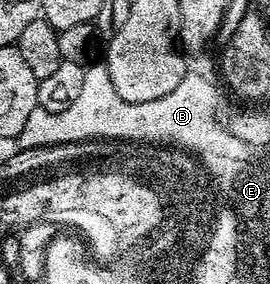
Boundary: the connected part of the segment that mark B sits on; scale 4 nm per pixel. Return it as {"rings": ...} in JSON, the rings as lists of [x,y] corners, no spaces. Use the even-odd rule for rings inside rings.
{"rings":[[[90,64],[84,72],[84,89],[80,97],[64,108],[64,112],[44,112],[37,109],[28,116],[24,128],[16,142],[21,149],[32,149],[59,139],[78,138],[84,134],[126,134],[139,137],[169,138],[181,149],[192,150],[200,156],[199,161],[205,171],[212,171],[221,163],[236,162],[237,155],[245,157],[250,151],[249,143],[243,139],[231,138],[213,122],[213,111],[222,100],[217,88],[200,72],[188,70],[176,88],[158,100],[148,100],[144,104],[132,104],[123,100],[112,88],[108,68],[104,64]]]}

